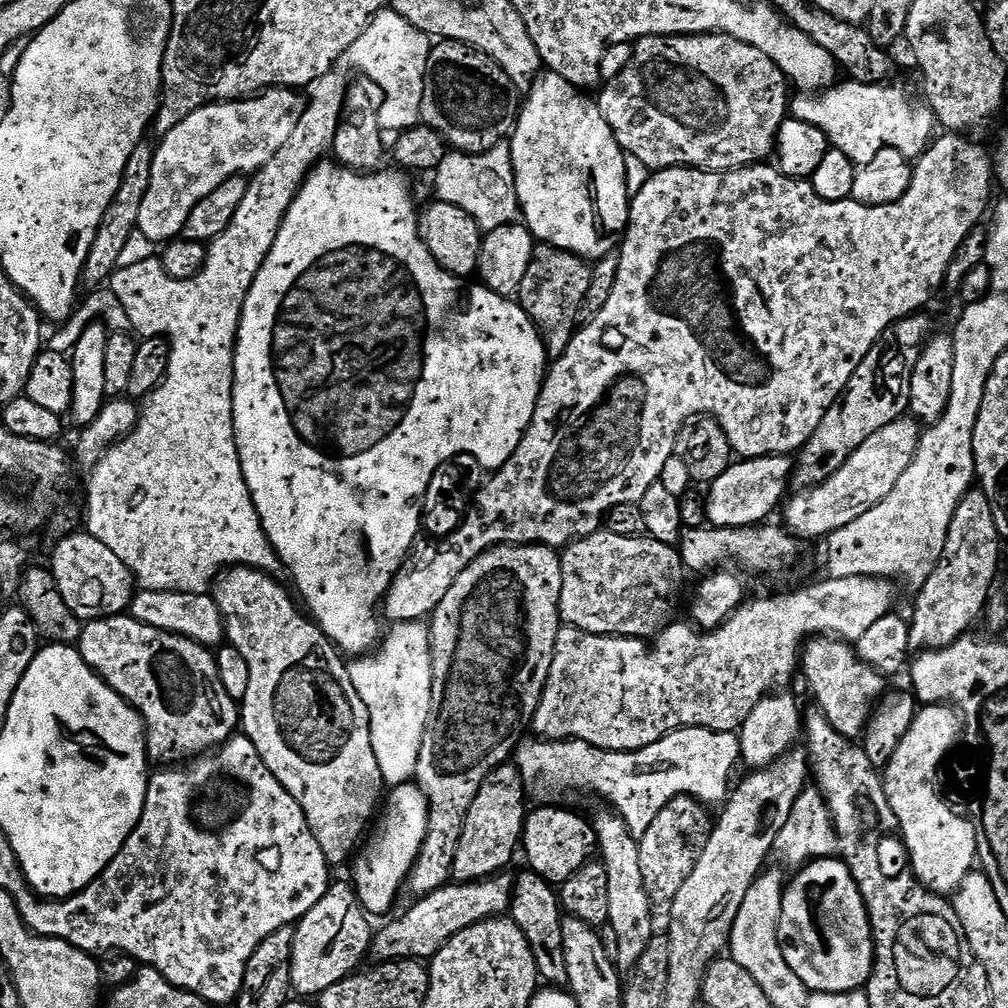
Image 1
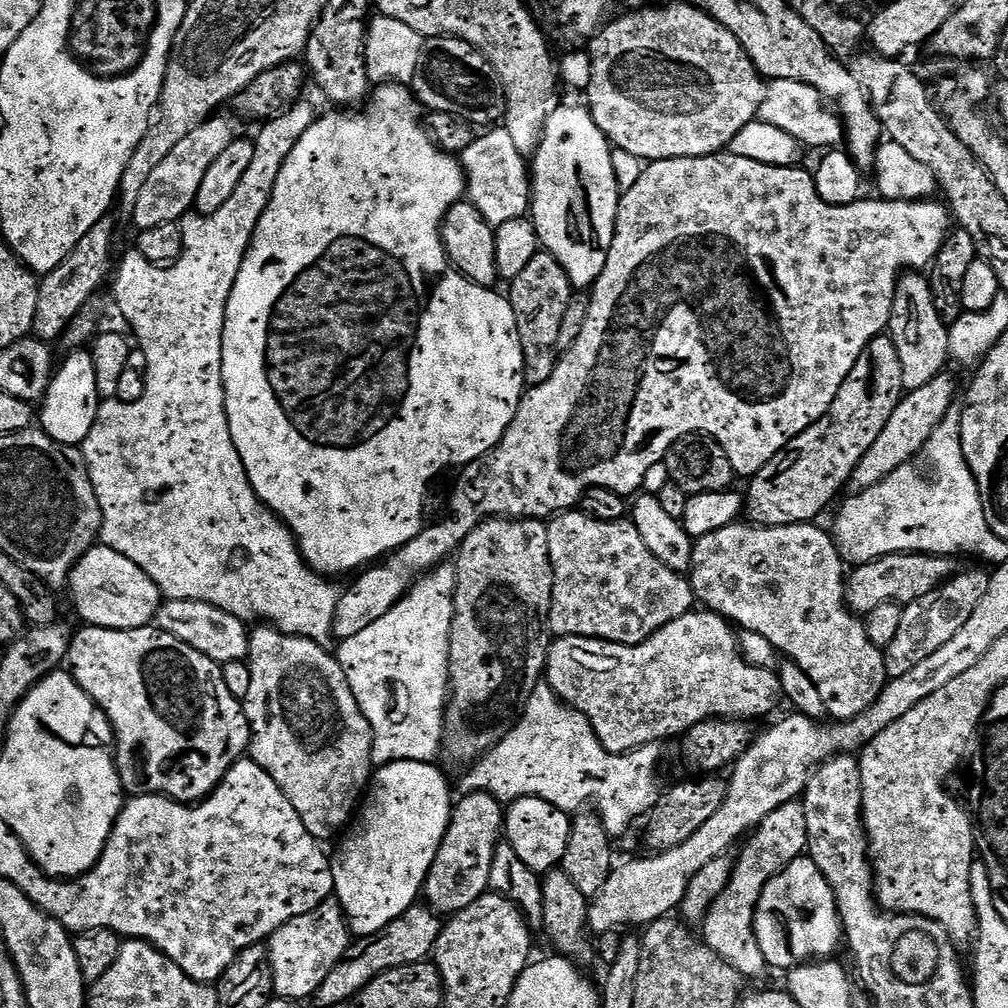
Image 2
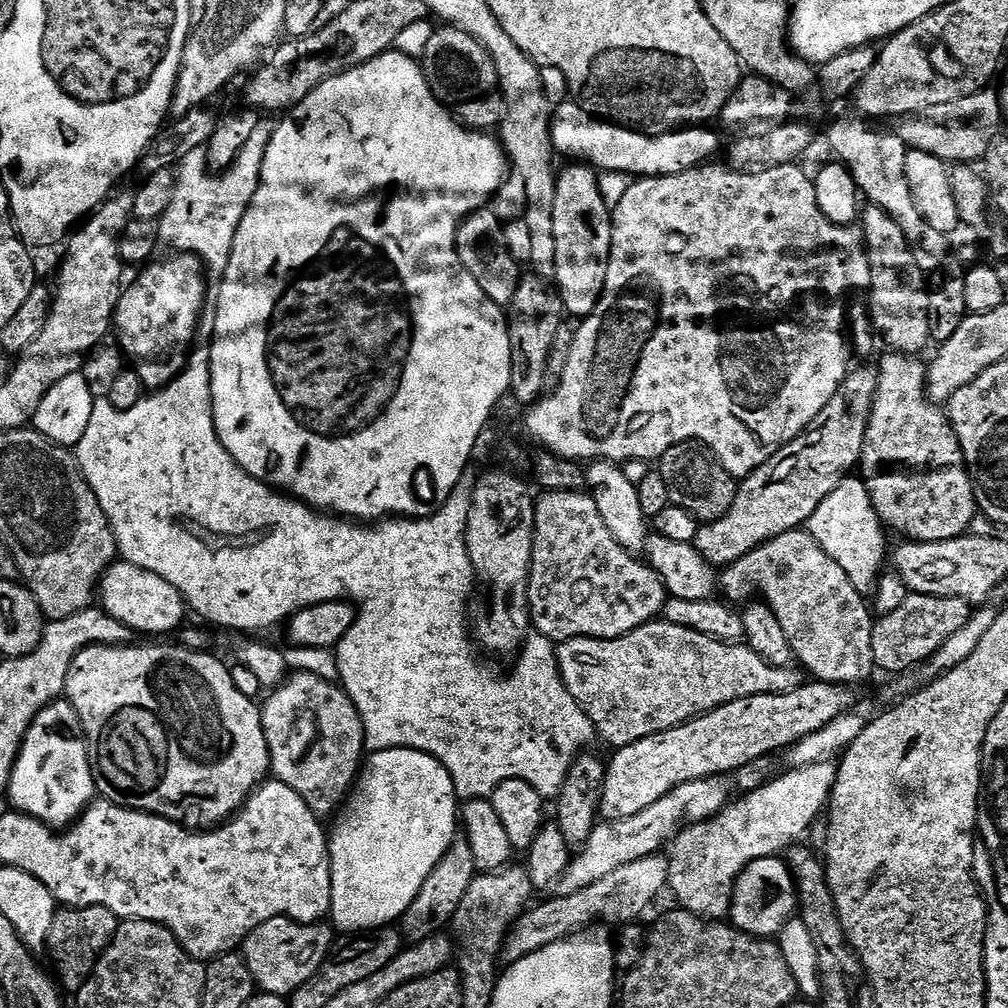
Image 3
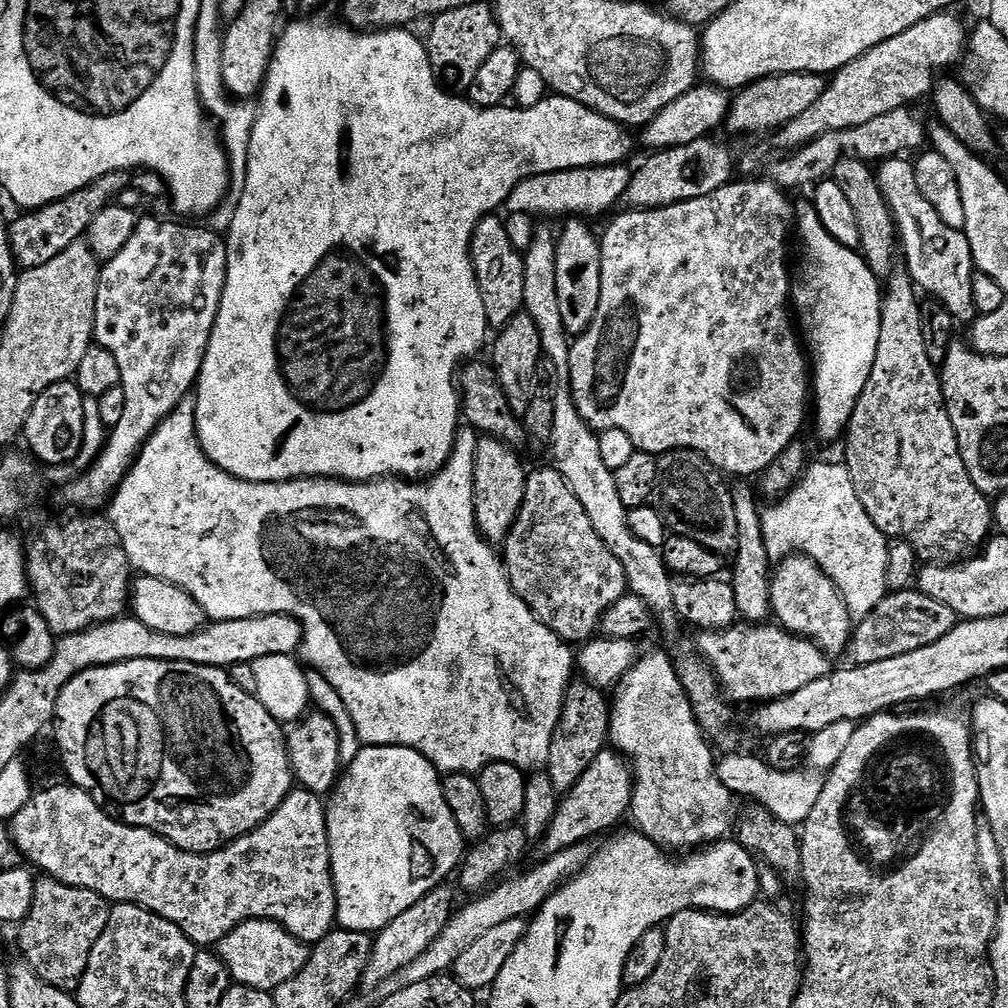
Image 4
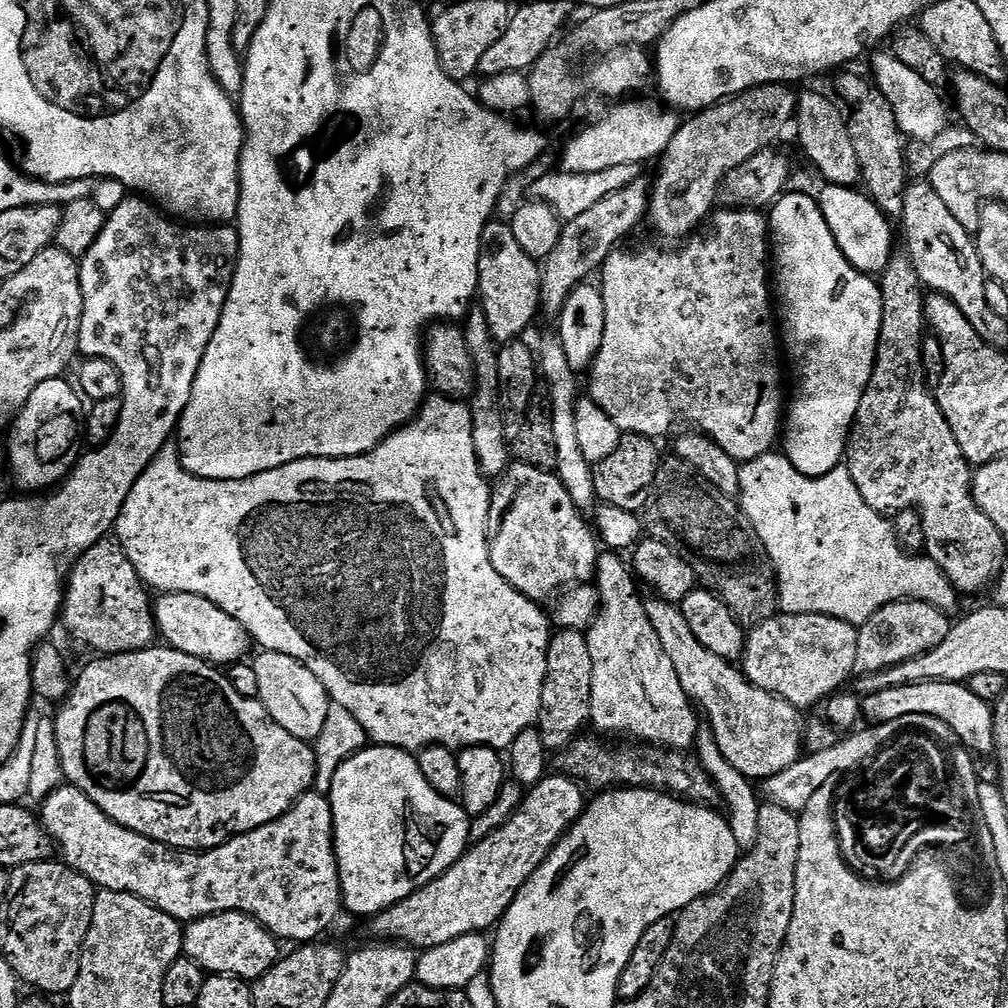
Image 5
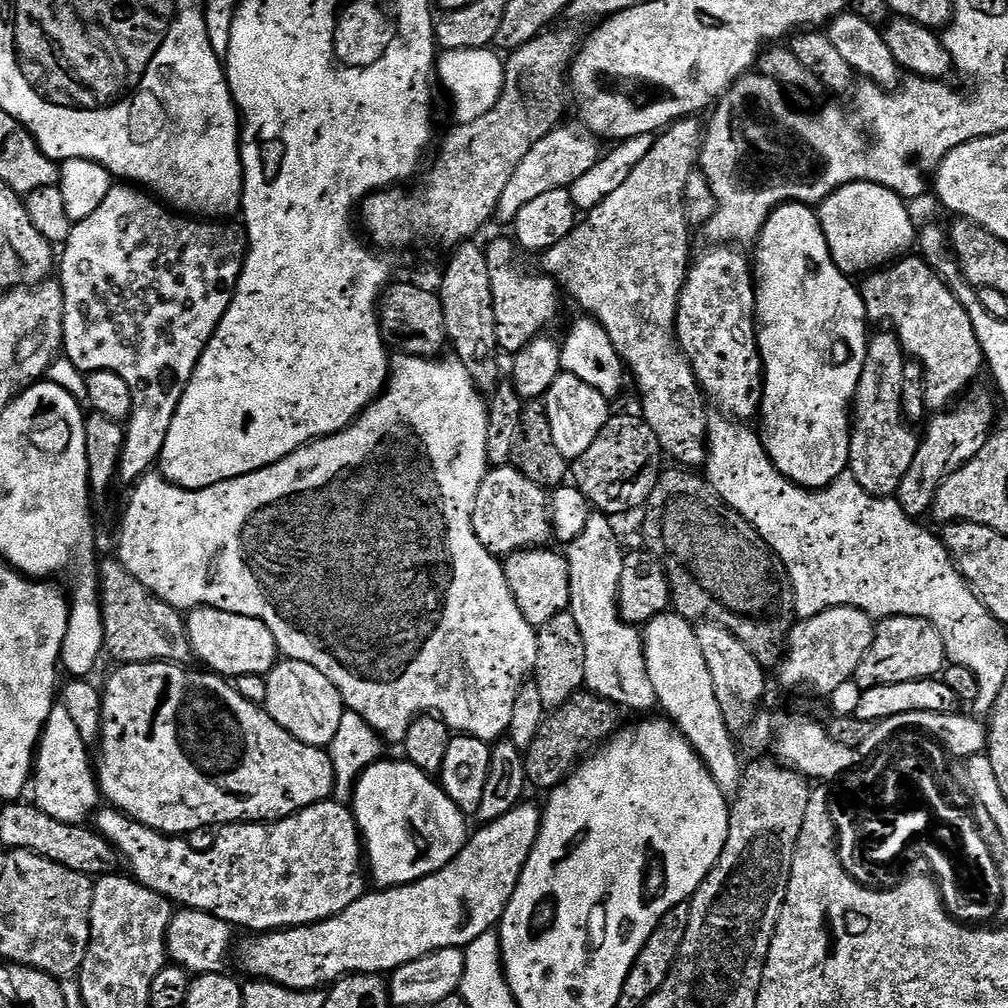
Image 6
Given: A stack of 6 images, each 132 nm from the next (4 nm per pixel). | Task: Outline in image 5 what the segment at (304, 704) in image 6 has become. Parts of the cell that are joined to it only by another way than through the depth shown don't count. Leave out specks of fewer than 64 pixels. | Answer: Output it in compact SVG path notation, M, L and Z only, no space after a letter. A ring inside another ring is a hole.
M277 652L259 653L260 657L254 660L254 667L258 674L258 699L264 709L282 726L282 730L290 730L294 738L315 742L318 734L322 734L322 726L326 726L326 714L330 697L322 682L307 664L298 662L286 654Z

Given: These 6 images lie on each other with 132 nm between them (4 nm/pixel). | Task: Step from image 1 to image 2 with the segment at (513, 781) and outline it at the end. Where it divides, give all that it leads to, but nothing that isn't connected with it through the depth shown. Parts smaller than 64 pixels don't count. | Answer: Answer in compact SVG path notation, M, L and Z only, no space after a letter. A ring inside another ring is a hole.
M469 791L469 796L464 796L455 801L452 810L452 821L448 823L446 834L440 843L438 854L428 871L428 877L424 880L423 899L429 908L441 914L455 914L466 910L478 902L489 891L490 866L494 866L494 850L502 842L504 831L505 805L490 795L488 792Z

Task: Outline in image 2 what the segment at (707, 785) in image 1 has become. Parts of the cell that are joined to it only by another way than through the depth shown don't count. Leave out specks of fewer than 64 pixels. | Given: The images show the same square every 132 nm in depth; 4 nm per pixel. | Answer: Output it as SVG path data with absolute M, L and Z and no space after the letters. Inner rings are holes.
M547 682L537 684L534 694L526 702L523 712L512 729L492 749L471 765L468 780L477 792L488 792L501 802L511 802L523 796L537 796L558 810L569 814L581 811L591 800L596 800L595 811L606 826L608 835L619 838L636 819L647 817L662 791L660 785L660 744L647 744L633 752L608 752L592 729L592 724L578 709L570 707Z

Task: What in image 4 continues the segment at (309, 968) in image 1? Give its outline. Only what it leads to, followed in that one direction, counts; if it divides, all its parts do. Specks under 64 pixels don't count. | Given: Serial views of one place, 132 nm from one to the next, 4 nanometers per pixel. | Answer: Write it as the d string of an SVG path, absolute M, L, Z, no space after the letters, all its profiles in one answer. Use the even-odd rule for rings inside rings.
M244 920L233 932L226 933L218 945L218 954L224 959L235 983L270 993L282 986L282 982L290 982L290 978L306 966L309 951L309 945L302 943L274 920Z

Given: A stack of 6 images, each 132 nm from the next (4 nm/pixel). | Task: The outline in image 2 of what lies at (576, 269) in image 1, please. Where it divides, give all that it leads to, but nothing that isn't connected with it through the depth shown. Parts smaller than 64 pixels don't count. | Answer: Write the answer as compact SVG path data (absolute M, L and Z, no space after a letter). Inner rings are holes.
M543 250L530 258L522 274L510 281L509 288L512 289L507 289L506 295L514 310L514 318L518 322L518 338L522 342L524 383L528 388L533 388L554 374L558 363L558 330L562 330L562 318L574 289L566 270L562 270L560 263Z

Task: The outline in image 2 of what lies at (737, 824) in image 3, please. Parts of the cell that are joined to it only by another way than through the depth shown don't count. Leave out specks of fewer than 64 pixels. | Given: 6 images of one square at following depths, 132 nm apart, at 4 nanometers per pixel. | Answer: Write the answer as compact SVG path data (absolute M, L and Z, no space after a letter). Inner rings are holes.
M793 802L778 806L778 810L774 810L774 814L766 817L747 837L747 840L748 845L741 850L740 857L735 857L731 882L724 887L722 894L716 897L716 901L710 906L707 918L702 921L702 929L704 928L702 940L712 951L717 952L725 961L736 967L742 976L751 978L751 976L760 976L766 972L764 955L758 946L758 938L754 928L756 907L758 900L762 898L762 890L766 886L766 882L770 882L770 878L777 876L786 865L797 860L799 856L805 855L808 846L806 814L803 803Z

